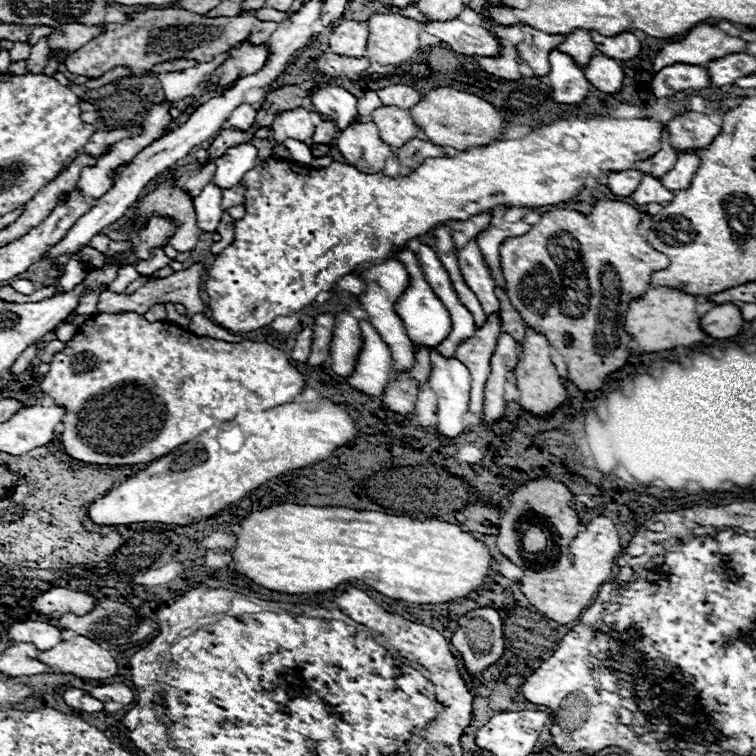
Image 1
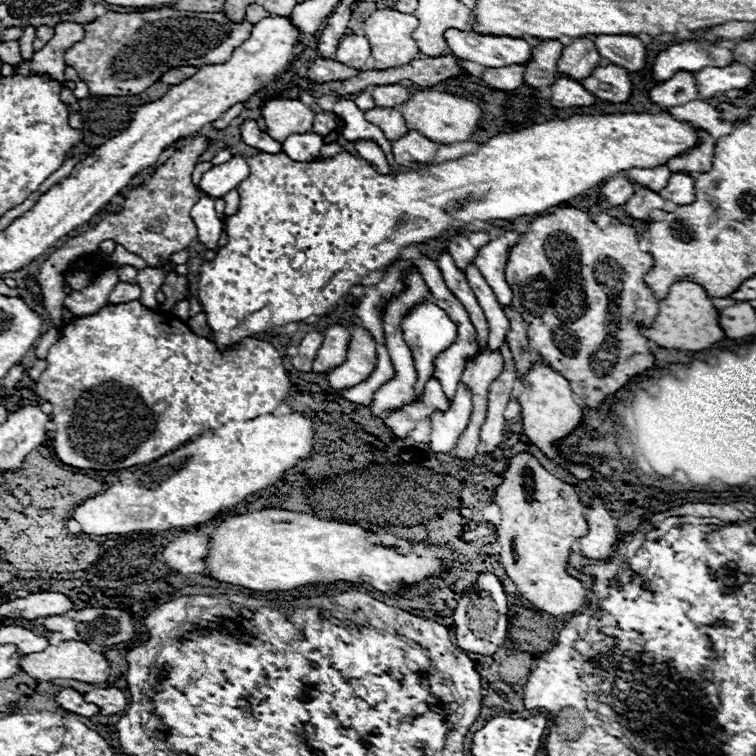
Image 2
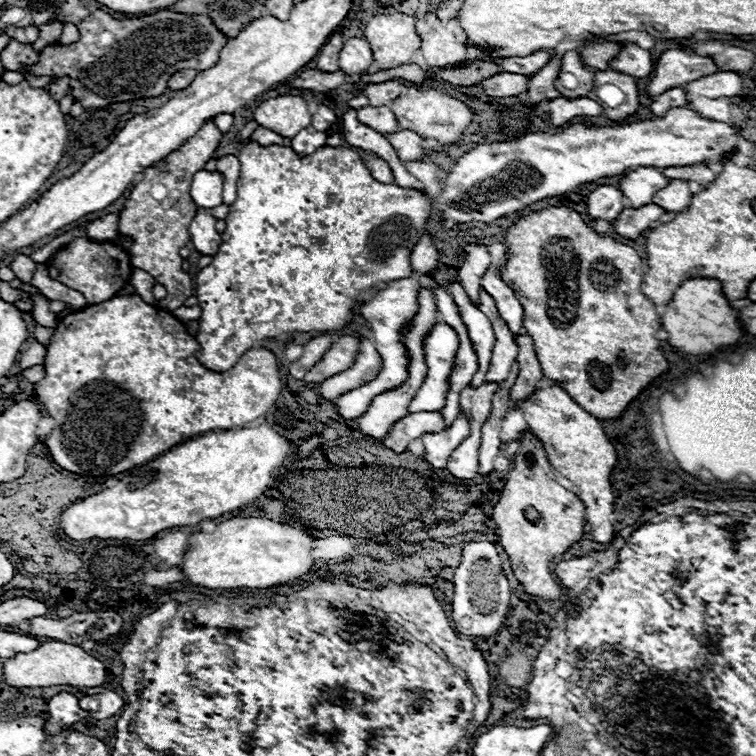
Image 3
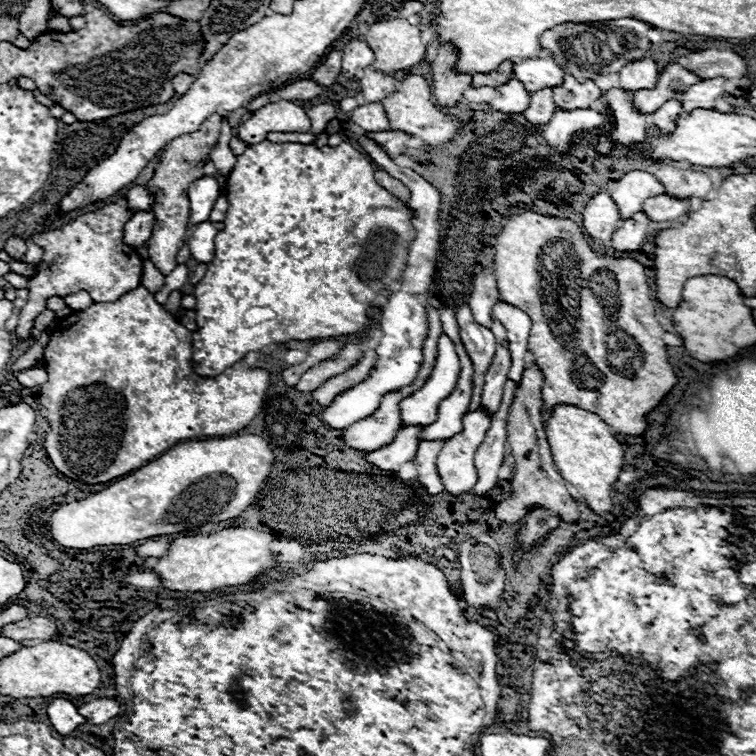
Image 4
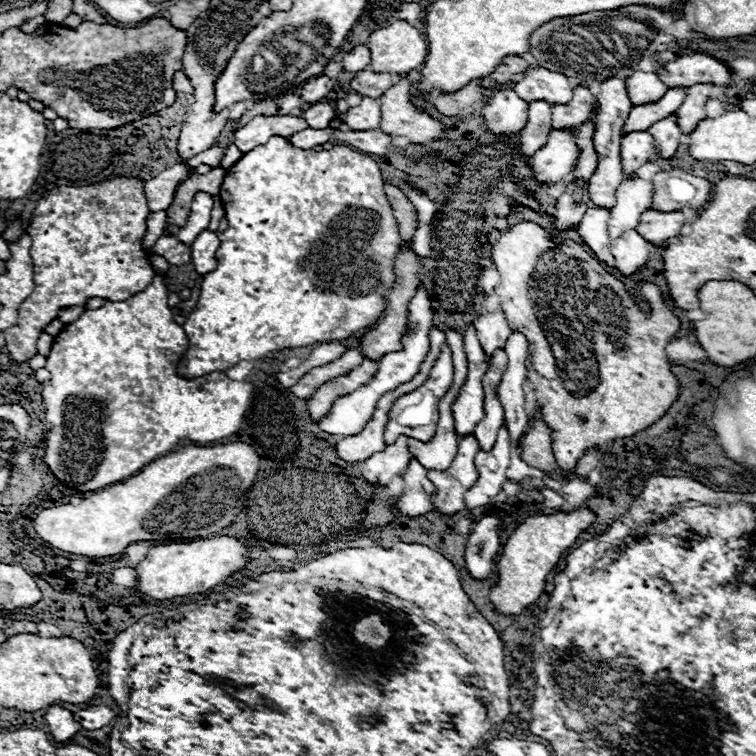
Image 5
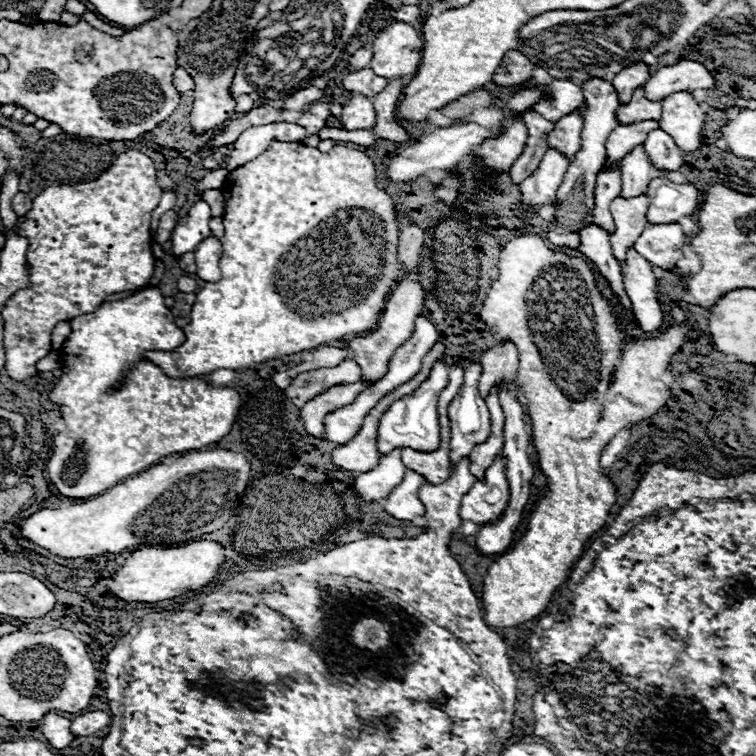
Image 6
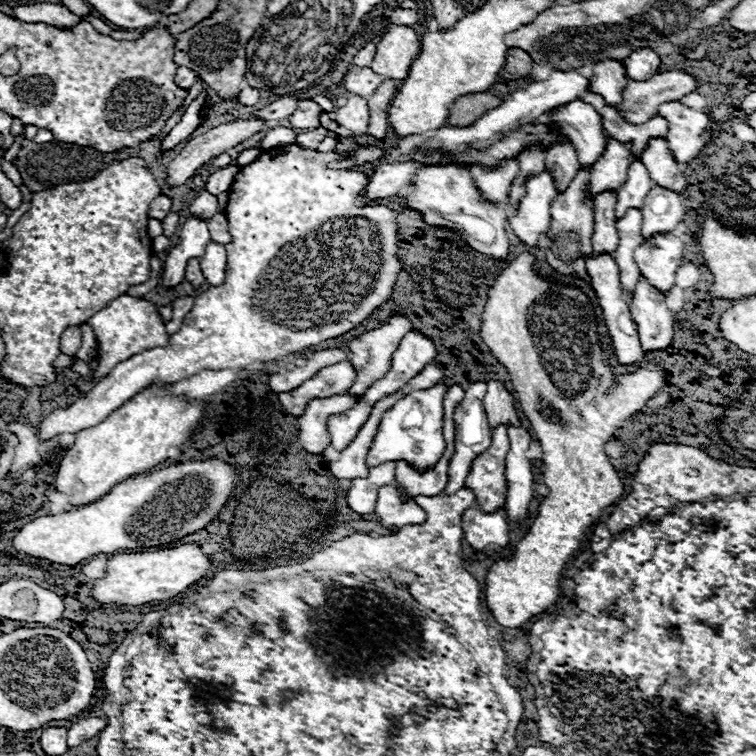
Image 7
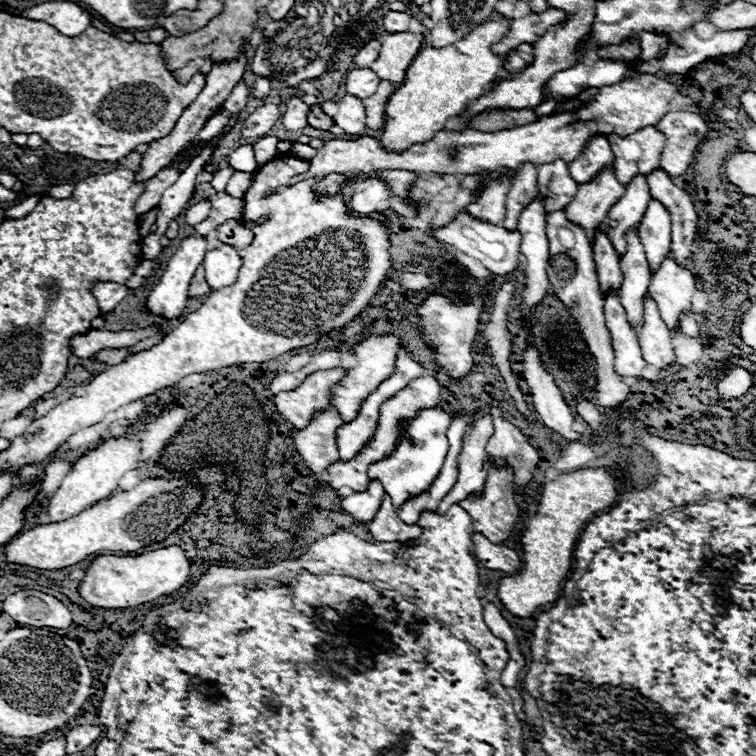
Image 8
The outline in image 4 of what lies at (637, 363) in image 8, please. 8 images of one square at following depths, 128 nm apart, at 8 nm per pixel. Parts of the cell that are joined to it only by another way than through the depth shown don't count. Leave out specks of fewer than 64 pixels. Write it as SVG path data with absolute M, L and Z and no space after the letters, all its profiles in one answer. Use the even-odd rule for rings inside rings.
M598 192L590 198L588 206L582 212L586 232L596 240L610 240L614 230L620 226L618 206L608 196L608 192Z

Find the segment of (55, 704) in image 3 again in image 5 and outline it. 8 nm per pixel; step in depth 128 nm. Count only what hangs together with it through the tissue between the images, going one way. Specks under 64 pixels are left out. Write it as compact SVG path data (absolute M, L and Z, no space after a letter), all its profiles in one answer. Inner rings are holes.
M50 706L46 712L46 722L50 728L50 734L56 742L64 742L70 736L74 736L82 726L74 720L74 714L62 706Z

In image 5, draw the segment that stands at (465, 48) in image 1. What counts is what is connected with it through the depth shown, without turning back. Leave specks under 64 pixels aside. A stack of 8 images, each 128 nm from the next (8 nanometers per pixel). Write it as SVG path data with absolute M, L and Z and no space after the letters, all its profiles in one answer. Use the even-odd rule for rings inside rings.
M542 66L530 68L516 82L514 90L522 100L546 100L548 104L566 104L572 98L572 86L566 76L558 72L550 72Z

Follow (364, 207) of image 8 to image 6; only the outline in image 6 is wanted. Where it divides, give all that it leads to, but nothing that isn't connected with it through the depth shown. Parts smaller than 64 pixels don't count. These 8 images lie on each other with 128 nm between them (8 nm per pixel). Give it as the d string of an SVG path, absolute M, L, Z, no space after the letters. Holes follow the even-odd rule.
M524 88L524 90L518 90L508 102L506 102L506 108L508 110L514 110L514 112L526 112L532 108L532 104L542 96L542 90L540 88ZM466 122L466 124L454 124L450 128L438 128L434 134L420 138L418 142L414 142L410 148L406 148L402 154L394 156L388 164L388 176L394 182L408 182L414 180L418 176L424 176L432 170L450 170L454 166L458 166L458 162L470 154L474 150L474 146L482 144L484 138L494 136L500 132L500 126L492 126L492 128L482 128L474 122Z

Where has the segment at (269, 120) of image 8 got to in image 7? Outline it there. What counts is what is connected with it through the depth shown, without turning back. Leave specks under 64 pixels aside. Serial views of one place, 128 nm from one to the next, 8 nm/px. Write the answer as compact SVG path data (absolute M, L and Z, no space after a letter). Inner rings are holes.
M282 96L276 102L268 104L266 108L254 112L254 116L262 118L262 120L282 120L282 118L288 118L296 108L298 108L298 98Z

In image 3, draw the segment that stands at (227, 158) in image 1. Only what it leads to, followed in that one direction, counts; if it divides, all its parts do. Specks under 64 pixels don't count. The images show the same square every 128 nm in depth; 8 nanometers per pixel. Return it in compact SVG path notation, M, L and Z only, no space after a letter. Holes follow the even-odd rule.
M202 170L192 180L190 196L194 198L198 208L214 208L222 204L222 190L224 190L224 176L220 172Z

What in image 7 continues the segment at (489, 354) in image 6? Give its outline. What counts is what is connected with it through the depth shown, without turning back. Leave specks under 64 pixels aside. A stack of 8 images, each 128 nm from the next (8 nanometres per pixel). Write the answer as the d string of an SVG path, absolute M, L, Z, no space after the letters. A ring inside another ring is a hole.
M488 378L486 384L488 384L488 390L486 390L484 404L486 404L490 426L494 428L496 424L518 424L514 398L512 398L512 392L506 388L506 382Z

